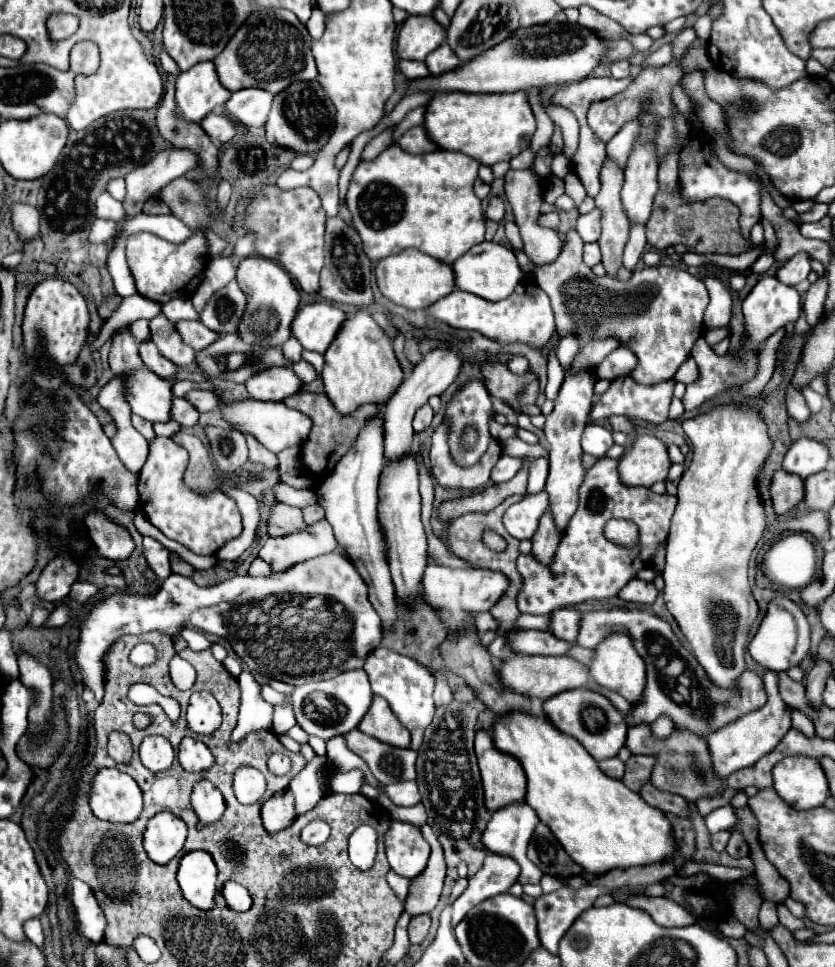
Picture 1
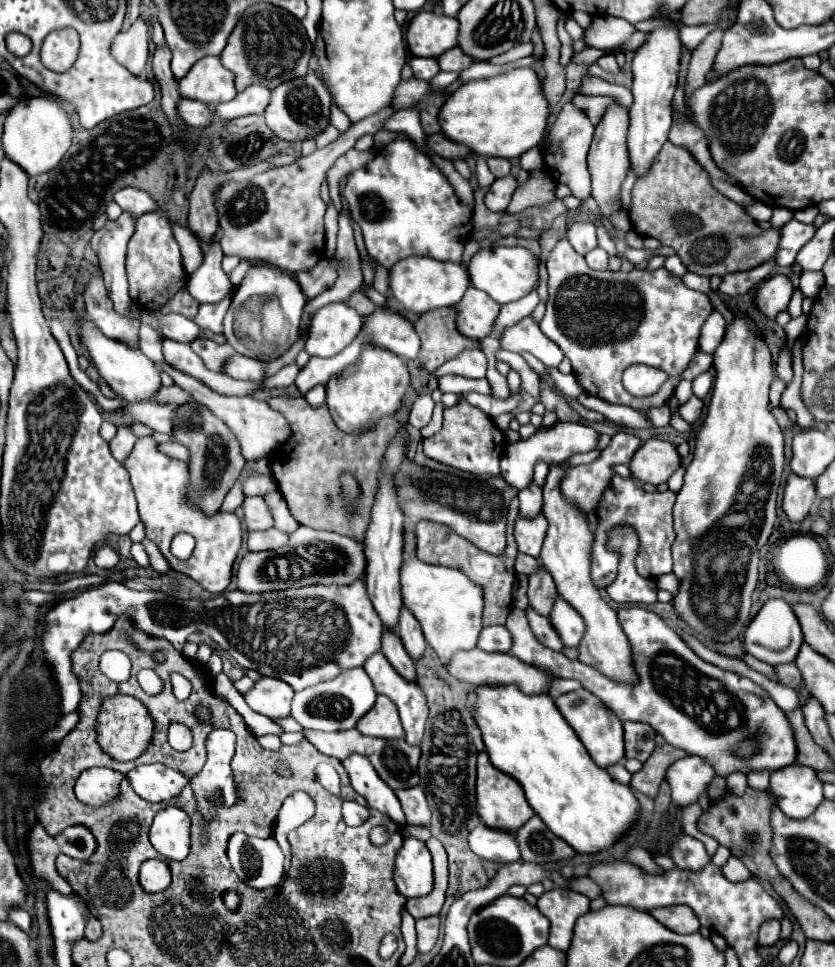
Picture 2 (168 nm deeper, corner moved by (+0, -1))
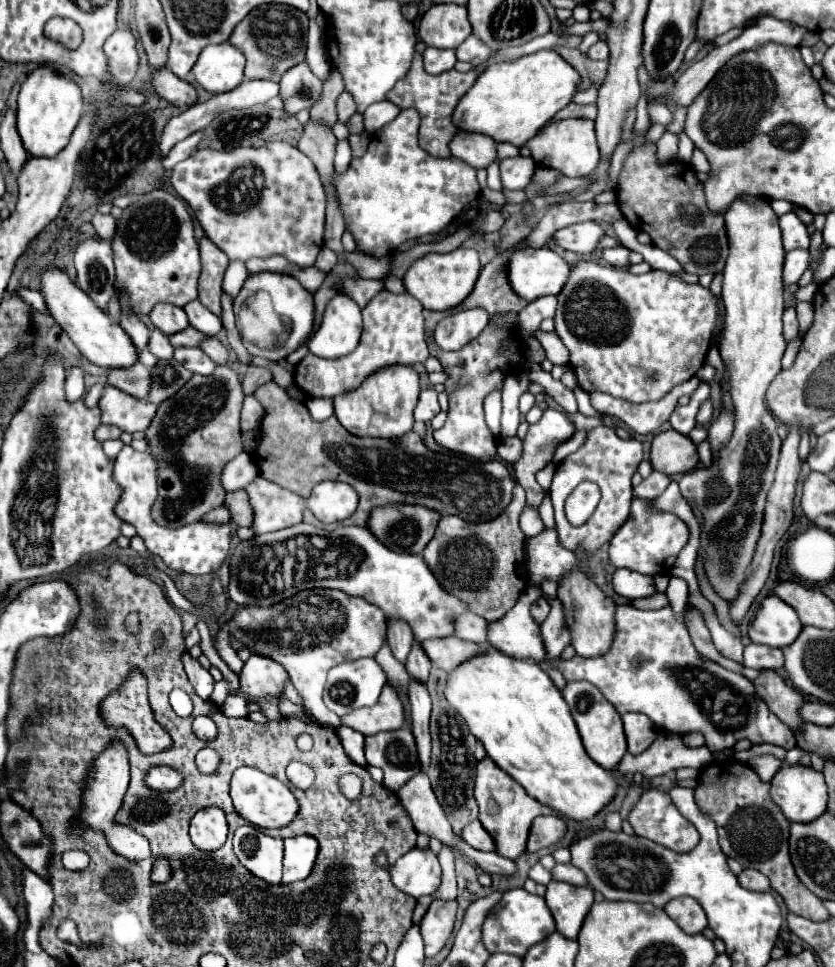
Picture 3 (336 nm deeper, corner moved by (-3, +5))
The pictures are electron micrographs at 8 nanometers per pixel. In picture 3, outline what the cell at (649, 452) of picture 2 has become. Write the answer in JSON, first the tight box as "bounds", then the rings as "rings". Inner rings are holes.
{"bounds":[651,430,699,476],"rings":[[[677,430],[659,432],[651,442],[651,466],[667,476],[685,474],[699,464],[697,448],[689,436]]]}

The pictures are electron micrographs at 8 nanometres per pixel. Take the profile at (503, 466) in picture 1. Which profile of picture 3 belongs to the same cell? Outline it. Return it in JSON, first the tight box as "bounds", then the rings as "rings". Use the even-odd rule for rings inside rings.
{"bounds":[513,408,575,506],"rings":[[[547,408],[543,412],[543,418],[537,422],[537,424],[531,424],[529,426],[529,432],[527,436],[523,438],[523,452],[521,452],[521,458],[517,462],[513,462],[513,472],[515,472],[515,478],[519,482],[519,486],[525,488],[527,492],[527,504],[529,506],[539,506],[543,496],[545,496],[545,490],[537,484],[535,480],[535,474],[545,468],[549,462],[551,462],[551,456],[555,452],[555,448],[563,442],[567,442],[571,436],[575,434],[575,424],[569,420],[569,416],[561,410],[553,410],[553,408]]]}

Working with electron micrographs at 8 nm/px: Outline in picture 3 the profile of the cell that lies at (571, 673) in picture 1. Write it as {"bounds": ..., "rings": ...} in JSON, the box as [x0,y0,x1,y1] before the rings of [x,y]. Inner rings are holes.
{"bounds":[421,636,483,672],"rings":[[[455,636],[437,638],[437,640],[423,640],[421,646],[429,654],[431,662],[445,672],[453,672],[463,662],[467,662],[483,652],[483,648],[479,644],[469,642],[469,640],[461,640]]]}

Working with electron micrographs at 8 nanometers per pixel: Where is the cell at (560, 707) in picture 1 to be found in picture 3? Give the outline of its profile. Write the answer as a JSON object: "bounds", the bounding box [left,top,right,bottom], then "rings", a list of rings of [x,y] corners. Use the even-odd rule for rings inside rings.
{"bounds":[563,682,627,770],"rings":[[[589,682],[567,684],[563,690],[563,698],[571,708],[571,716],[577,722],[577,728],[583,738],[583,746],[585,746],[587,754],[599,766],[605,766],[607,770],[615,770],[617,764],[621,762],[623,754],[627,752],[627,742],[625,742],[623,722],[621,722],[619,712],[607,702],[607,698],[597,690],[597,686],[589,684]]]}

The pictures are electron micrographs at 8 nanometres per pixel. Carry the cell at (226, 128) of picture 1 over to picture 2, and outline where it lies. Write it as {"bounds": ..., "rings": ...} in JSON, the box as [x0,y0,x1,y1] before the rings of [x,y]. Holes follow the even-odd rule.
{"bounds":[178,98,210,128],"rings":[[[180,98],[180,102],[178,102],[178,114],[190,126],[196,126],[196,128],[210,126],[210,110],[208,110],[206,104],[202,104],[198,100]]]}

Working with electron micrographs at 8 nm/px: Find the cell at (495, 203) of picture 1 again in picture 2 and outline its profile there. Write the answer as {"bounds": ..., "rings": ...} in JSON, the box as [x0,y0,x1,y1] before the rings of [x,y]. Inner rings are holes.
{"bounds":[486,174,518,212],"rings":[[[508,174],[508,176],[496,178],[494,184],[490,186],[488,194],[486,194],[486,206],[488,206],[490,210],[494,210],[494,212],[506,210],[516,188],[518,188],[518,180],[516,180],[514,176]]]}

